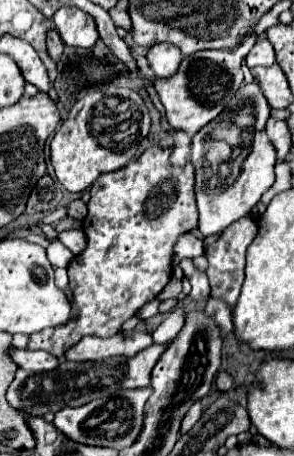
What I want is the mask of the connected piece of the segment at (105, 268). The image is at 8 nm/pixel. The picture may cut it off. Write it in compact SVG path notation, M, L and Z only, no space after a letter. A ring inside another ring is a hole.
M151 146L139 158L131 160L125 168L101 174L91 186L91 200L87 204L89 214L83 220L83 230L87 236L87 248L83 254L75 256L69 264L69 286L73 292L73 302L79 310L79 318L71 318L69 326L47 328L29 336L29 350L45 350L61 358L71 346L75 346L83 336L113 336L119 332L121 324L135 316L137 310L149 300L157 298L159 292L167 286L171 278L171 248L173 242L197 228L197 210L195 210L195 170L193 164L173 166L169 162L171 148Z

